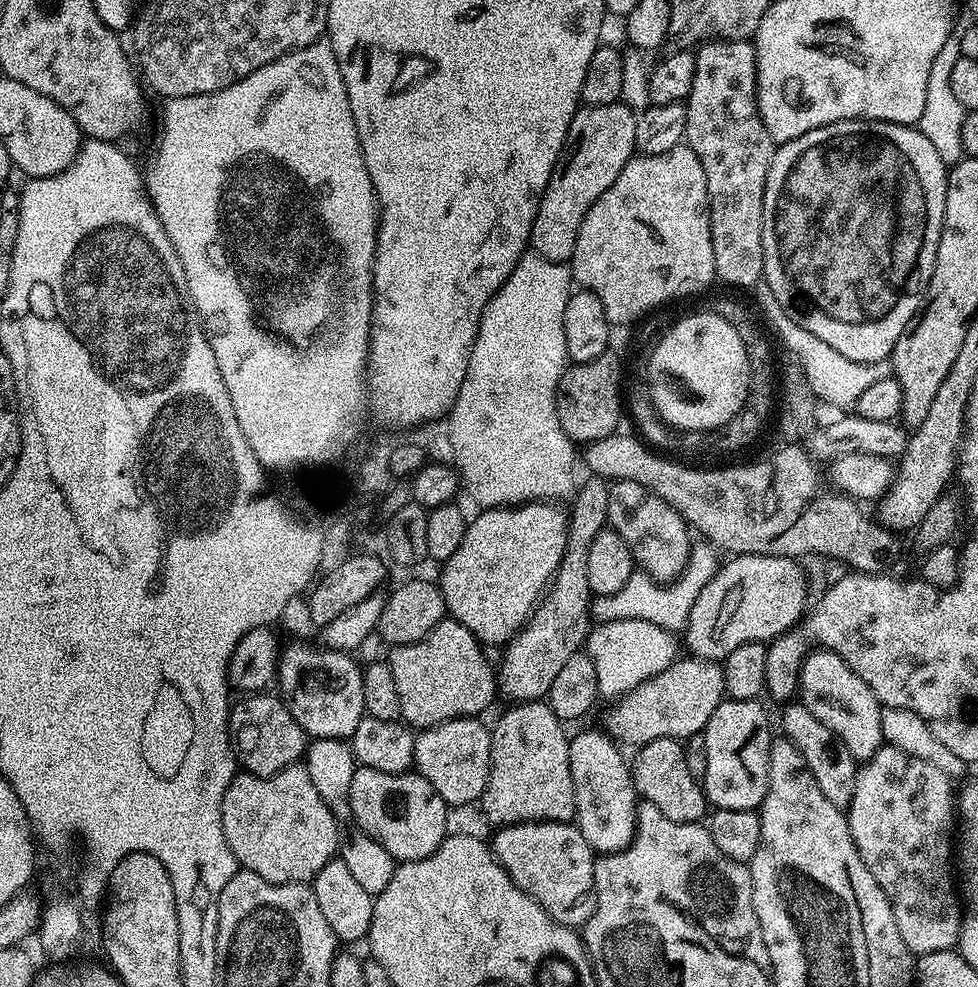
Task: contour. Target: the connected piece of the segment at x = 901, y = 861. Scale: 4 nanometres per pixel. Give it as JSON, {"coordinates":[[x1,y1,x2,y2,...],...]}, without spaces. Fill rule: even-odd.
{"coordinates":[[889,744,881,745,881,748,872,755,871,759,863,761,859,765,854,782,854,798,850,798,850,806,846,809,846,815,850,834,854,838,854,846,862,858,862,862,866,862,866,870,870,870,870,874,874,874,874,882,878,882,878,886,886,894,892,907,894,922,898,926,898,934,902,934,902,942,906,942,909,952,925,956,931,952,953,951,960,942,960,922,962,919,962,900,958,895,957,881,954,879,954,833,958,828,958,796,954,791,953,777,947,776,945,772,938,770,938,766,932,766,930,762,913,758]]}

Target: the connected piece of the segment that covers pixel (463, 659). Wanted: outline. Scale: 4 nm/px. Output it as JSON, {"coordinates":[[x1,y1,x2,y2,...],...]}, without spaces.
{"coordinates":[[445,618,434,626,434,630,426,638,422,638,413,644,397,644,387,653,386,659,394,674,394,683,398,689,398,702,402,702,400,711,403,723,416,730,433,728,435,724,441,724,447,720,456,720,459,716,473,718,481,715,480,711,498,696,498,676,494,671,494,665,483,656,483,647,476,635,462,622,451,618]]}

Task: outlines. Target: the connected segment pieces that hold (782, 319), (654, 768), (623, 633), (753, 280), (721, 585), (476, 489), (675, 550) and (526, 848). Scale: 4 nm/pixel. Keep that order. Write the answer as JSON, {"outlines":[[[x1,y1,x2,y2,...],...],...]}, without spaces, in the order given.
{"outlines":[[[761,291,760,304,764,307,764,312,768,315,770,323,776,327,776,332,780,335,780,340,793,352,795,363,806,374,806,382,810,382,810,390,814,390,817,401,828,404,848,404,855,405,858,398,862,398,863,392,874,386,874,382,882,382,882,378,892,375,891,359,879,360,878,362,854,362,854,358,846,358,846,354,841,354,834,350,834,346,829,346,827,342,822,342,822,338,814,338,810,330,802,330,787,316,778,306,778,302,772,297,772,293]],[[658,738,643,745,637,752,640,753,637,754,636,761,633,759,630,764,637,797,643,803,658,806,658,810,662,810,662,814,666,814,670,822,694,824,703,821,710,805,701,781,690,776,684,744,670,738]],[[623,620,596,624,589,631,586,651,598,674,600,696,608,699,608,702,615,701,642,682,662,674,662,670,666,670,678,659,676,644,678,648,677,637,662,630,662,626,654,626,654,622]],[[707,39,695,49,696,65,694,66,694,86,690,90,684,104,686,110,686,130,684,140,694,154,698,154,698,162,702,162,702,170,706,174,708,187,708,205,710,206,710,242,714,242,714,270,716,280,725,280,736,288,752,288,764,278,764,259,762,258,762,214,764,213,764,191,766,190,766,174,770,170,774,141,772,135,760,117,760,107,756,104,756,45,751,39]],[[746,554,725,559,717,568,714,578,710,578,710,582,702,586,702,594,698,594,694,601,694,610,690,610,688,625,682,633,683,647,685,644,687,651,700,660,723,662,727,656,734,654,734,650,738,650,738,646,746,646,750,642,771,642,788,629,797,627,810,604,808,580,804,577,804,568,800,564,803,563,799,559,790,556,762,554]],[[528,250,514,266,510,278,506,278,494,298,490,298,482,314,462,390,458,390,458,398,446,417,448,440,456,455,454,467,460,474,463,491,466,496,468,492,477,509,564,502,578,487,578,452,562,430,556,413,556,391,562,374,570,366,564,319,566,302,573,288,568,264,550,262]],[[633,480,615,481,608,493,608,524,623,538,626,546,630,546,635,567,662,584,679,580,686,570,694,543,693,537,688,537,688,523,670,505,662,502,658,494,646,490,646,486,638,486,638,482]],[[531,820,525,824,506,824,495,829,490,839,496,861,527,896,544,907,557,924,582,926,594,914,596,856,572,822]]]}

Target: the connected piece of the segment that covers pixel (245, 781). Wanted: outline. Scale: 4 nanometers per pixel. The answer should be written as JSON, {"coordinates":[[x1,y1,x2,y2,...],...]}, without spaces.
{"coordinates":[[303,763,290,765,273,776,253,776,241,771,232,781,222,802,222,830,234,854,237,865,245,872,253,872,275,884,310,882,337,855,338,830,326,803,314,790]]}

